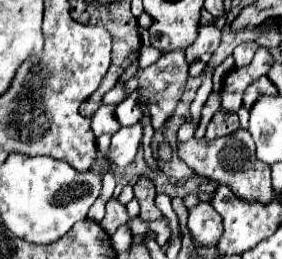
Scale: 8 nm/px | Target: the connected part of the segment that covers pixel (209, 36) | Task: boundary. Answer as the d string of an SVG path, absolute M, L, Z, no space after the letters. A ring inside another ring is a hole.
M213 24L201 26L201 34L193 42L193 46L187 48L187 62L193 62L195 58L209 62L211 54L219 46L219 40L221 40L221 32L219 32L217 26L213 26Z

